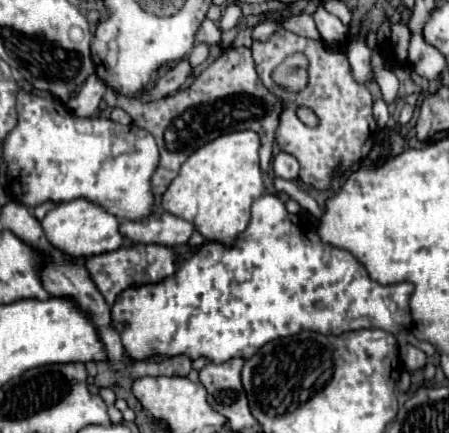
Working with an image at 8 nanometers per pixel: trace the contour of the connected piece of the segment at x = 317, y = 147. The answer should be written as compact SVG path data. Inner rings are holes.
M279 30L265 42L265 52L255 54L255 66L263 86L267 86L269 92L273 92L285 106L279 116L275 142L283 152L299 160L301 182L319 190L327 190L331 186L333 170L339 170L339 174L343 174L345 170L351 168L351 164L357 164L367 156L373 144L371 142L373 128L379 130L377 122L373 120L373 110L371 110L373 100L367 86L357 84L353 80L349 72L349 62L341 50L329 48L323 40L311 40L287 30ZM299 50L309 56L309 86L301 90L301 94L289 94L277 88L277 84L273 84L271 72L277 64L285 60L287 54L293 54ZM299 106L313 108L313 112L319 116L319 126L315 128L305 126L295 114ZM367 142L369 142L369 150L367 150Z

